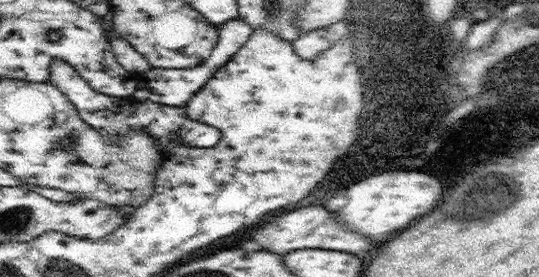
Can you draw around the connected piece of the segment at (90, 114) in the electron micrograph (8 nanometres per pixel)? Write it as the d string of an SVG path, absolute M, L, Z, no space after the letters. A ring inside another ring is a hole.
M59 58L51 62L49 84L55 86L59 92L63 92L69 98L69 102L75 106L77 114L81 116L81 120L85 120L85 124L89 124L91 128L97 128L101 134L109 138L123 138L131 130L143 130L157 140L159 148L163 148L163 154L165 150L169 150L173 138L183 142L185 146L197 146L197 148L213 148L215 144L219 144L221 132L217 128L211 128L209 124L187 118L185 106L177 108L177 106L167 106L167 104L159 104L151 100L135 102L133 98L111 98L107 94L95 92L87 86L87 82L77 74L73 66L69 66L67 62Z

